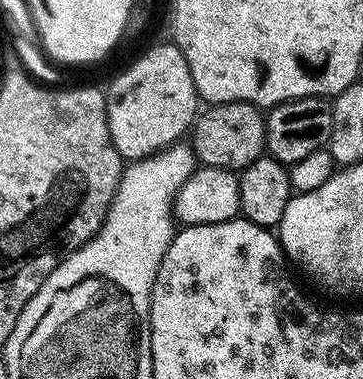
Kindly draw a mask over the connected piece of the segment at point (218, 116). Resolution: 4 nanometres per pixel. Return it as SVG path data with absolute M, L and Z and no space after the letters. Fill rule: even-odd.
M232 101L222 105L209 105L206 110L191 126L193 156L202 166L240 171L263 156L266 152L265 113L258 106L246 101Z

